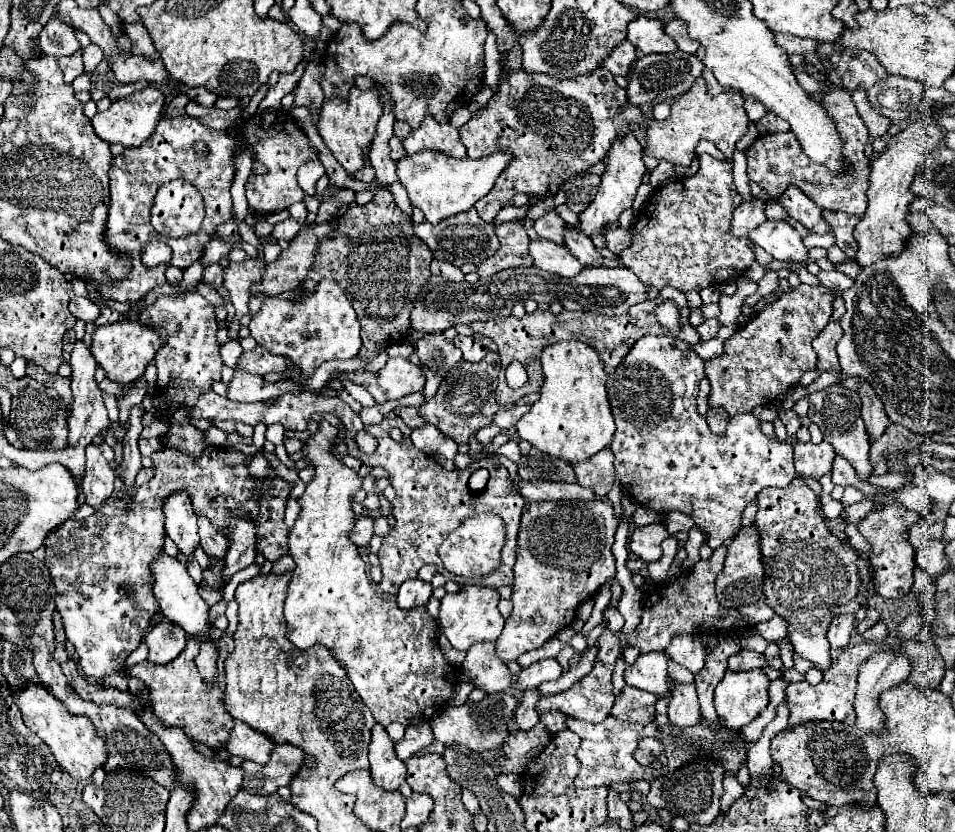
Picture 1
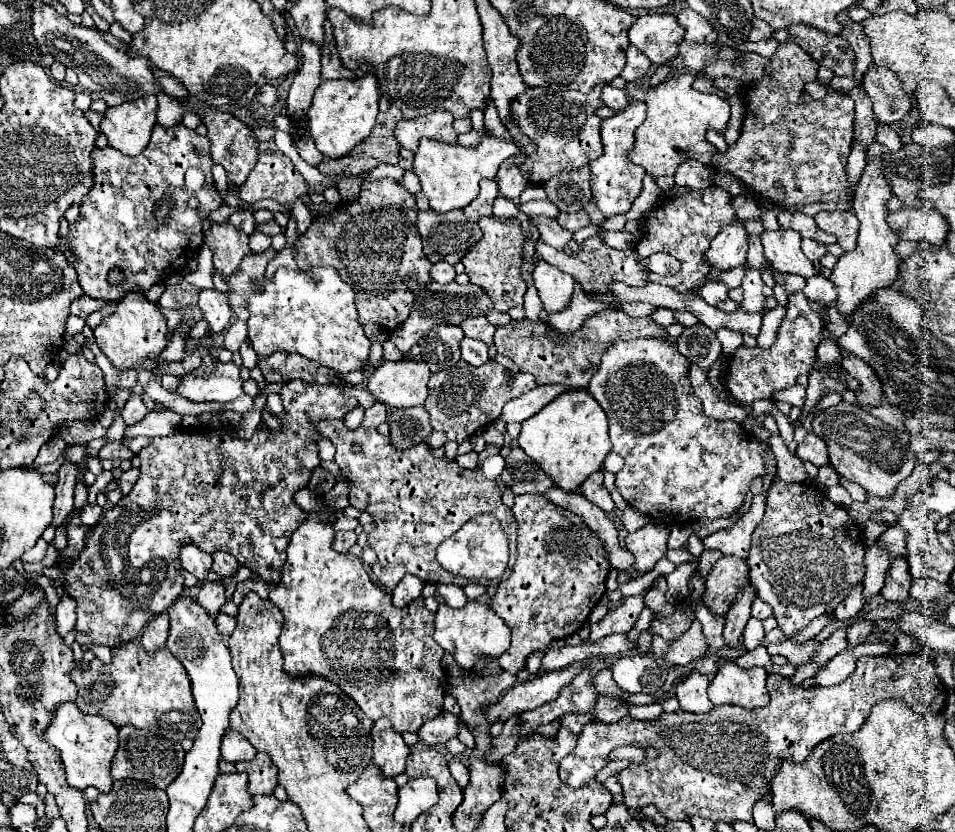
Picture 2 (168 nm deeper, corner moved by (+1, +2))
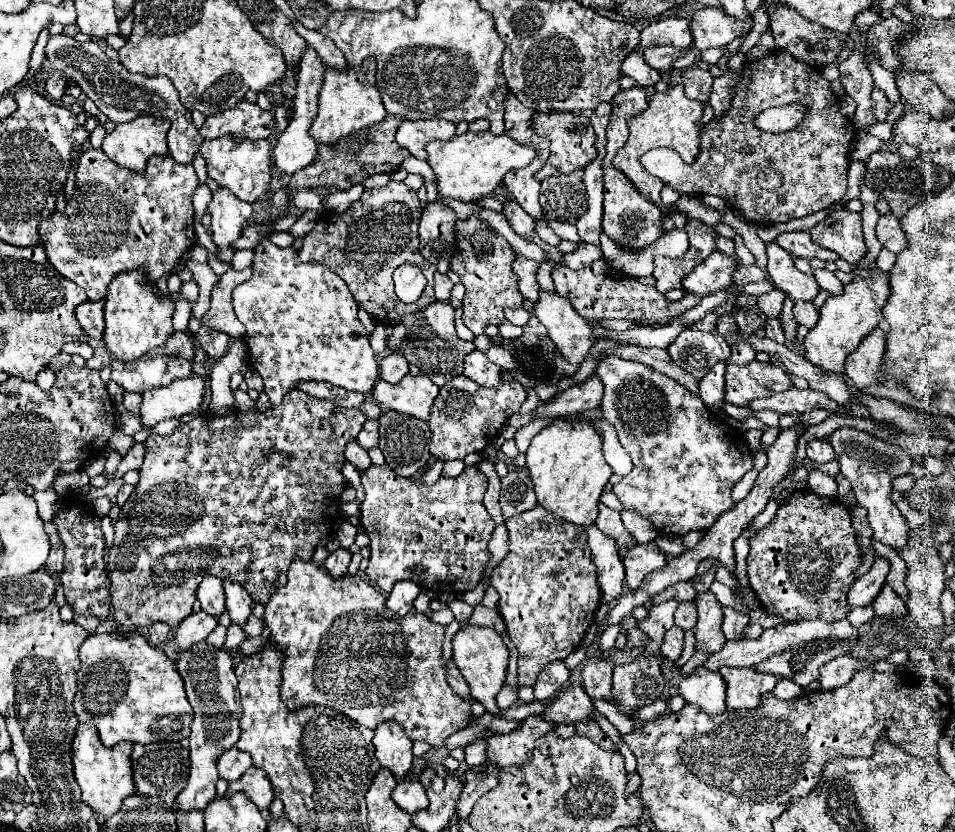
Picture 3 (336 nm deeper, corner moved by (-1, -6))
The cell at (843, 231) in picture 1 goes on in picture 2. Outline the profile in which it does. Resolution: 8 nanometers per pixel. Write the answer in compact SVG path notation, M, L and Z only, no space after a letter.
M819 212L815 214L815 222L823 232L833 234L845 252L857 246L857 218L853 212Z

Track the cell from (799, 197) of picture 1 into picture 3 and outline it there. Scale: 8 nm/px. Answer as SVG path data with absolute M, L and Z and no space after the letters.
M787 232L781 234L775 240L781 248L785 248L787 252L791 252L793 256L801 256L801 258L821 258L821 260L837 260L839 256L835 256L835 252L819 248L817 244L813 244L809 232Z

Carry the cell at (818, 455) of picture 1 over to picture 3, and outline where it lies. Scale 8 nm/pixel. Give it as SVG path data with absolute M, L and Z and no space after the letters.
M811 440L807 444L807 458L811 458L817 464L825 464L825 462L835 460L835 454L827 440Z

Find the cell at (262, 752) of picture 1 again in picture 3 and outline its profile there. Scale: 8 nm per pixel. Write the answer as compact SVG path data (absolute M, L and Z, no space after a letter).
M229 748L227 752L223 752L217 760L217 768L219 768L219 776L227 782L239 780L245 770L249 770L253 766L249 752L239 752L237 748Z

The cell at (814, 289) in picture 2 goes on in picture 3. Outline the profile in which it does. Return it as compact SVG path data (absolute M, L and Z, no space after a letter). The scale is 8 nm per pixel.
M799 300L799 304L793 306L793 314L795 314L795 320L799 324L809 326L809 328L813 328L817 324L817 318L819 318L815 304L813 302L801 302L801 300Z

